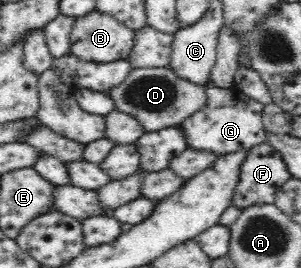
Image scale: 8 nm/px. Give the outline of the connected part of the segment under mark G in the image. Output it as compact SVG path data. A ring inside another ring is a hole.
M207 86L205 106L188 116L176 128L184 133L187 150L210 152L218 158L235 152L248 152L256 145L265 143L268 138L262 122L263 107L264 104L249 98L234 86Z

